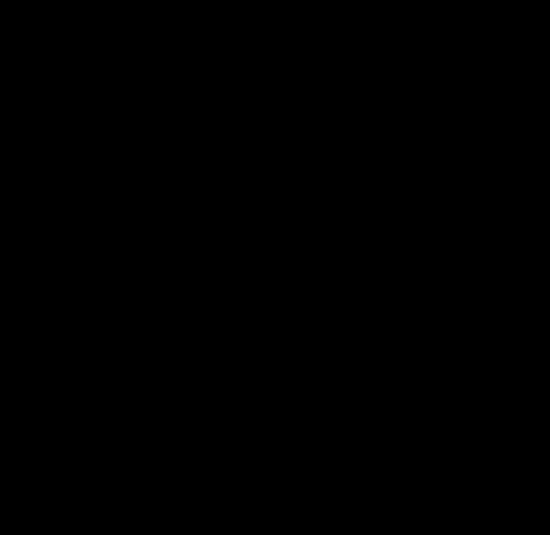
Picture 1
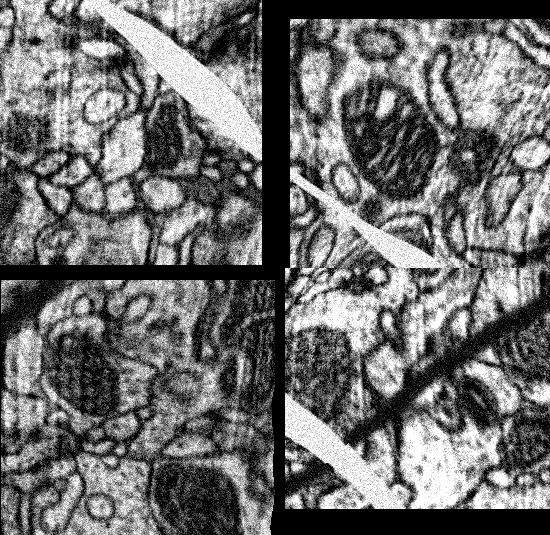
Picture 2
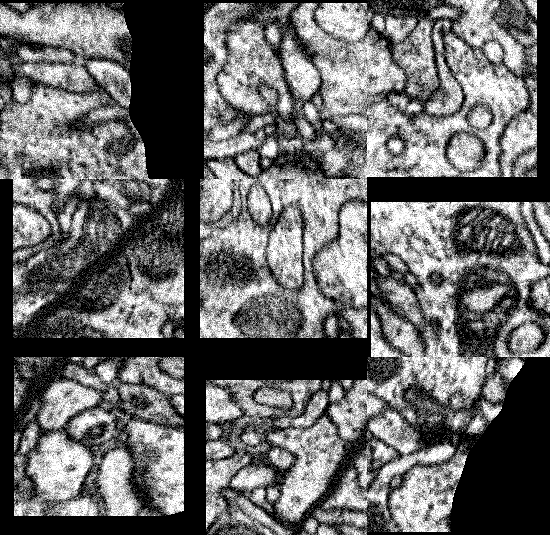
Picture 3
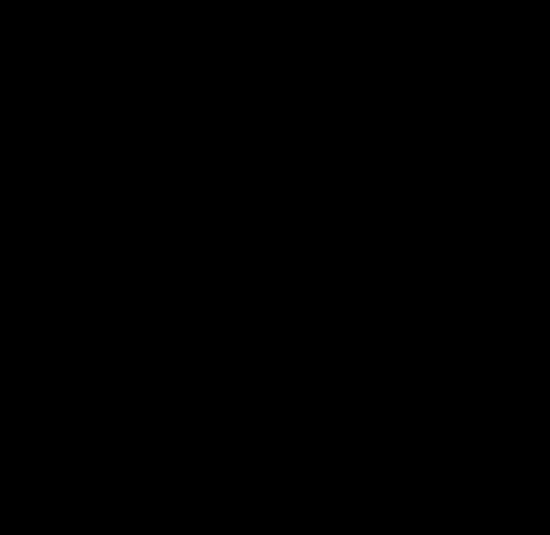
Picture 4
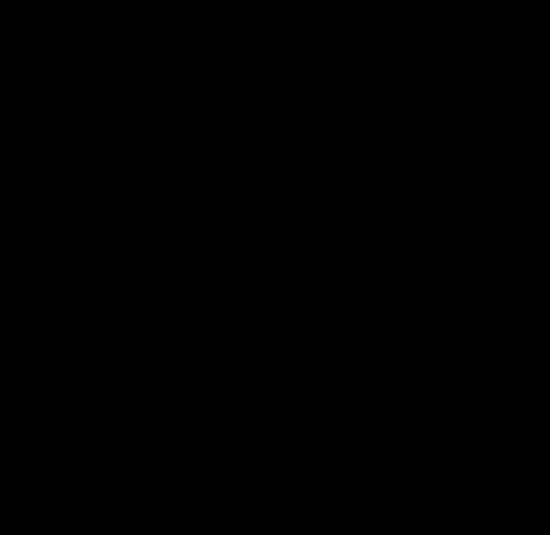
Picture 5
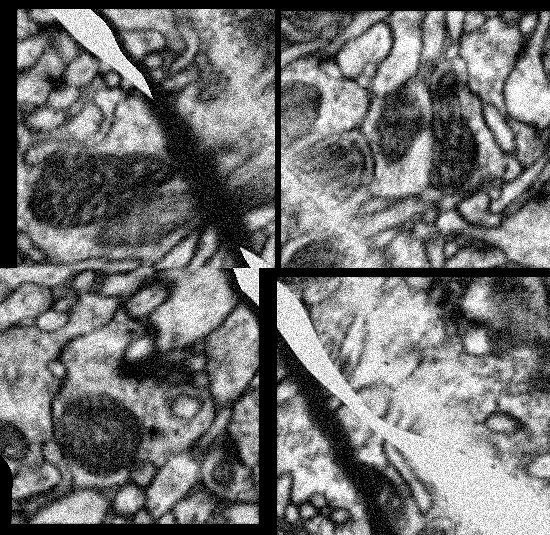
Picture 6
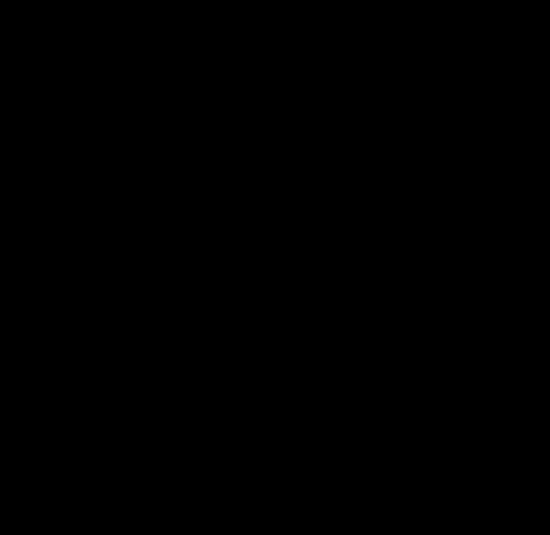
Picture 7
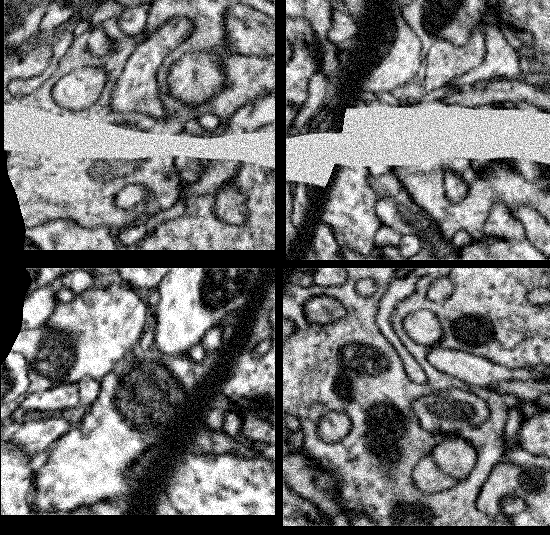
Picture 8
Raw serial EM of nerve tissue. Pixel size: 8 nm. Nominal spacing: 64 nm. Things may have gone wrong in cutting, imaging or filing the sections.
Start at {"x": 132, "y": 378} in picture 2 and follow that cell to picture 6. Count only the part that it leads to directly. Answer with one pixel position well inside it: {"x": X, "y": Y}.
{"x": 462, "y": 154}

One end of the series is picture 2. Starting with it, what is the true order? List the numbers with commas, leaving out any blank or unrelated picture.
2, 6, 3, 8

